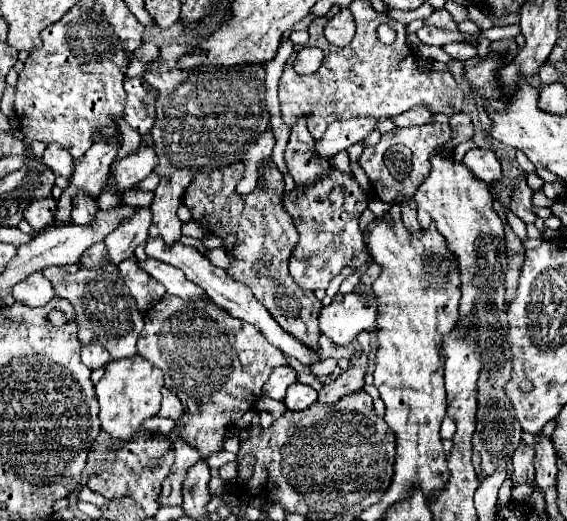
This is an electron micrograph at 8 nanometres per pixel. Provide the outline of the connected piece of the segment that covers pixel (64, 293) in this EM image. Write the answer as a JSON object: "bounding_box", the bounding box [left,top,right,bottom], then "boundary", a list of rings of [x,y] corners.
{"bounding_box":[42,266,142,360],"boundary":[[[60,266],[44,268],[42,274],[52,282],[56,296],[68,298],[76,308],[76,320],[78,320],[78,338],[82,344],[88,344],[92,340],[100,340],[104,348],[108,348],[110,356],[114,360],[118,358],[132,358],[138,354],[136,340],[142,332],[142,314],[136,310],[134,298],[128,294],[128,286],[124,284],[122,276],[108,274],[108,272],[96,272],[80,268],[74,274],[68,274]]]}

